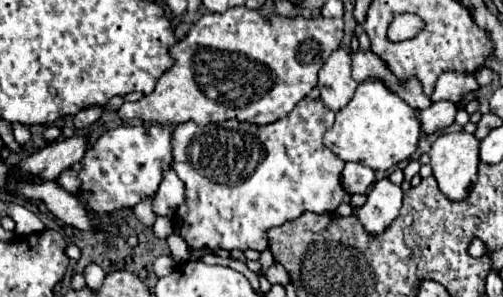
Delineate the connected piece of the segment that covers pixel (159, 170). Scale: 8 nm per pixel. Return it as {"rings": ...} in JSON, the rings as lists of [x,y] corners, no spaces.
{"rings":[[[119,126],[105,132],[85,152],[81,176],[81,198],[93,214],[103,216],[121,208],[133,208],[145,196],[153,196],[161,182],[163,170],[171,166],[171,128],[169,126]]]}

